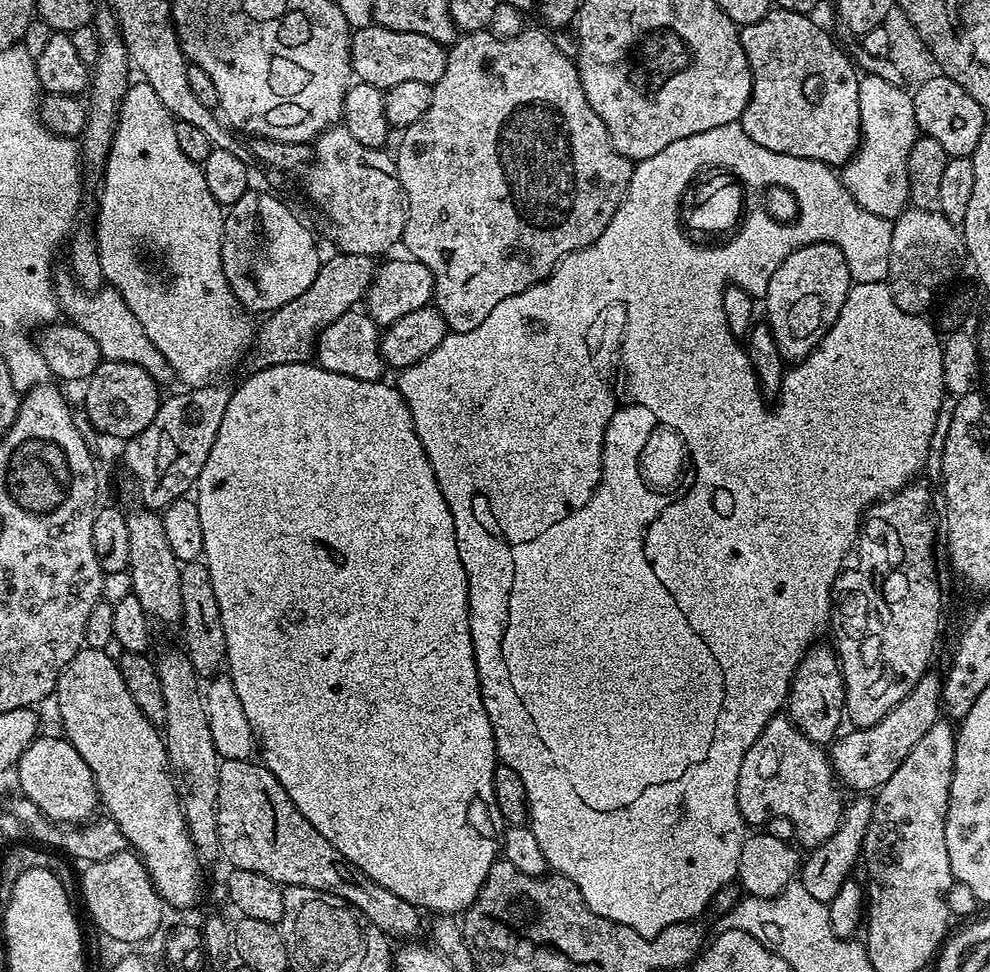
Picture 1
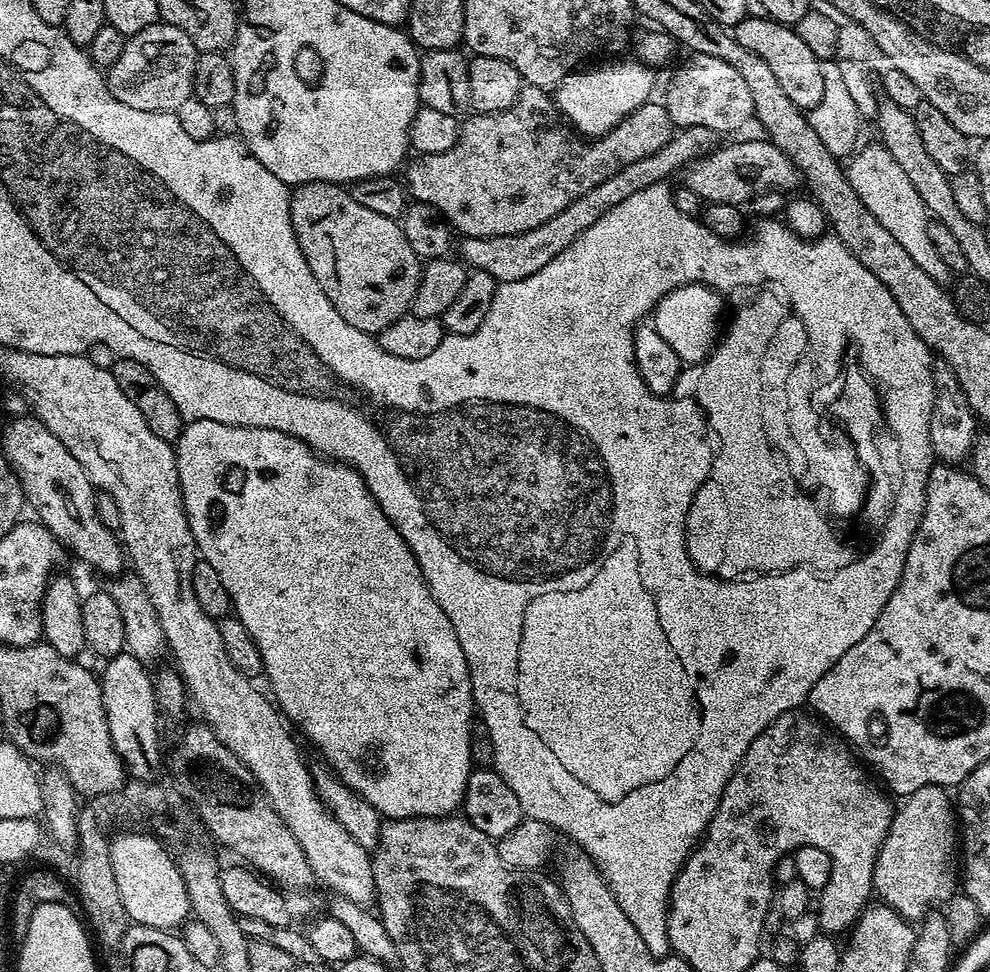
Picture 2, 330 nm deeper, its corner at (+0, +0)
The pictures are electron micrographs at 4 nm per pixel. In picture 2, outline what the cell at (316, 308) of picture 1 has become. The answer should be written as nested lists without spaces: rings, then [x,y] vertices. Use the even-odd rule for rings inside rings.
[[[704,126],[677,127],[666,142],[666,146],[654,150],[654,154],[646,154],[642,158],[630,162],[630,166],[622,166],[622,170],[618,170],[618,174],[606,178],[606,182],[598,182],[598,186],[594,186],[594,190],[586,190],[586,194],[582,194],[582,198],[570,202],[570,206],[566,206],[566,210],[554,214],[549,220],[543,220],[538,226],[525,232],[506,230],[500,236],[465,235],[464,241],[461,244],[459,241],[458,244],[459,259],[469,269],[489,272],[501,284],[522,282],[522,278],[530,278],[530,274],[538,274],[538,270],[542,270],[542,266],[554,262],[554,258],[558,258],[558,254],[562,254],[562,250],[569,248],[583,232],[590,230],[590,226],[594,226],[594,222],[598,222],[598,218],[602,218],[602,214],[614,210],[614,206],[618,206],[618,202],[626,202],[626,198],[638,194],[638,190],[646,190],[655,184],[665,183],[669,179],[667,176],[676,171],[679,173],[689,165],[690,161],[707,153],[710,148],[708,138],[710,138],[710,132]]]

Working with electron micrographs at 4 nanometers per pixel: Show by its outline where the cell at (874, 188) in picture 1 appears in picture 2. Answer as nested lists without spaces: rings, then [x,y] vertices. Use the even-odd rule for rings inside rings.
[[[881,144],[866,147],[861,153],[855,153],[847,163],[846,171],[848,181],[854,187],[855,193],[862,199],[874,218],[889,230],[890,234],[906,249],[906,254],[914,259],[926,274],[934,278],[942,285],[949,285],[952,280],[952,273],[949,267],[942,262],[931,245],[928,228],[929,215],[925,203],[919,197],[918,192],[910,183],[906,172],[895,162],[894,158],[885,150]]]

